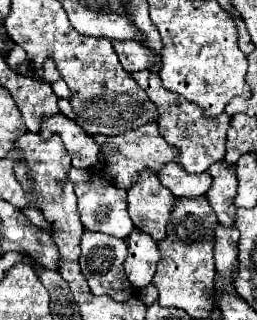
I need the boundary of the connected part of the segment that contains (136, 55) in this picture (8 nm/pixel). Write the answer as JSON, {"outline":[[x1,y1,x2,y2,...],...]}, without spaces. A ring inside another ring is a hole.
{"outline":[[115,40,113,50,127,72,145,70,149,68,149,62,153,62,153,54,149,56,149,50,145,50,145,46,141,46,141,42,137,40,125,40,125,42]]}

